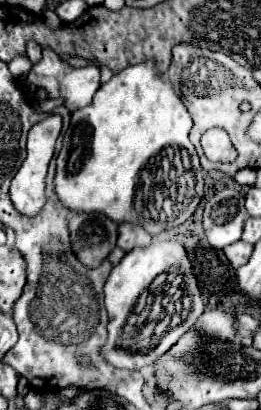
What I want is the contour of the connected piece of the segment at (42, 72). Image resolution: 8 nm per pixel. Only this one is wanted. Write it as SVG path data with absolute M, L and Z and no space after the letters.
M42 49L42 61L32 67L28 79L46 89L50 97L64 97L70 111L88 105L102 85L96 65L72 69L52 49Z

